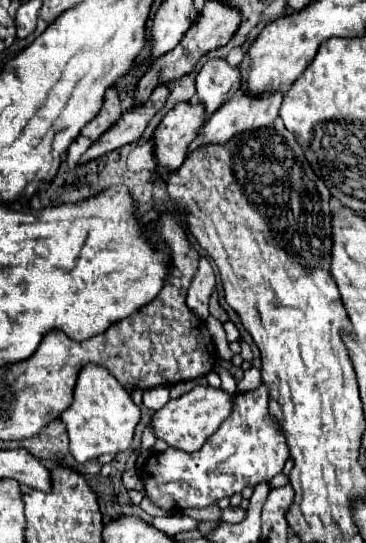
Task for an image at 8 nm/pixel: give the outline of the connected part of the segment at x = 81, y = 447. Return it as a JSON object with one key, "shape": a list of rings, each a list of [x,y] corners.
{"shape":[[[84,366],[76,382],[76,398],[72,406],[68,408],[68,412],[60,416],[60,420],[66,424],[66,430],[70,436],[70,452],[82,464],[102,454],[118,454],[118,452],[128,450],[134,438],[134,428],[140,422],[140,408],[132,402],[130,394],[120,386],[120,382],[116,382],[116,378],[108,374],[108,370],[104,370],[102,366]]]}

